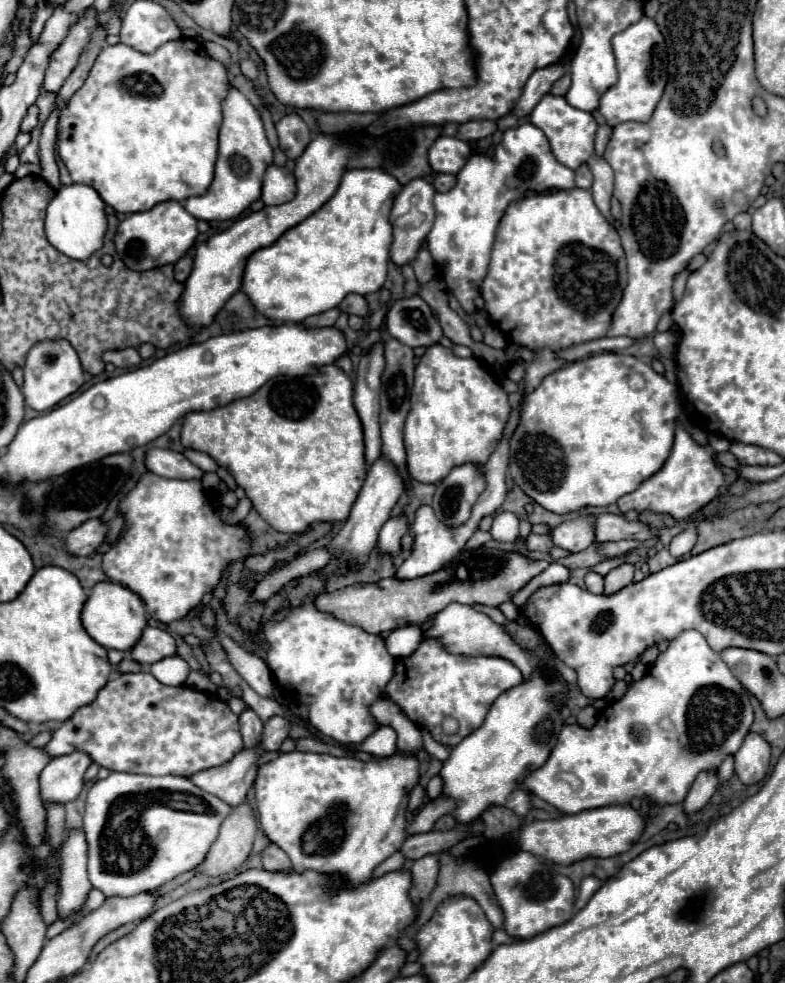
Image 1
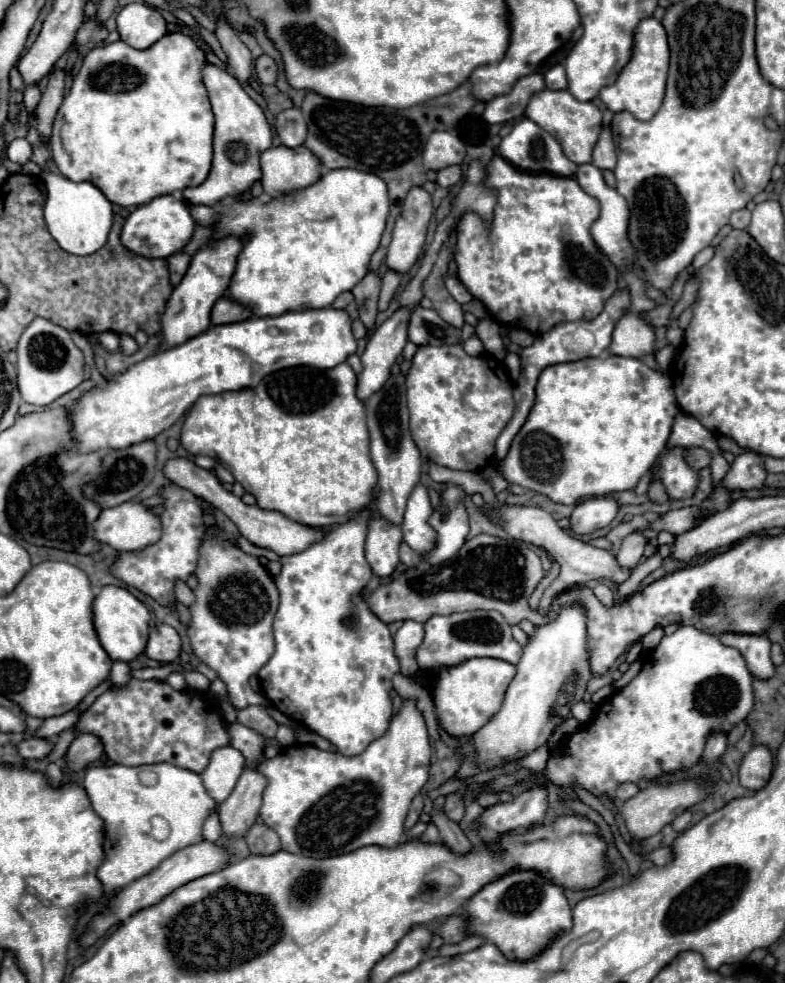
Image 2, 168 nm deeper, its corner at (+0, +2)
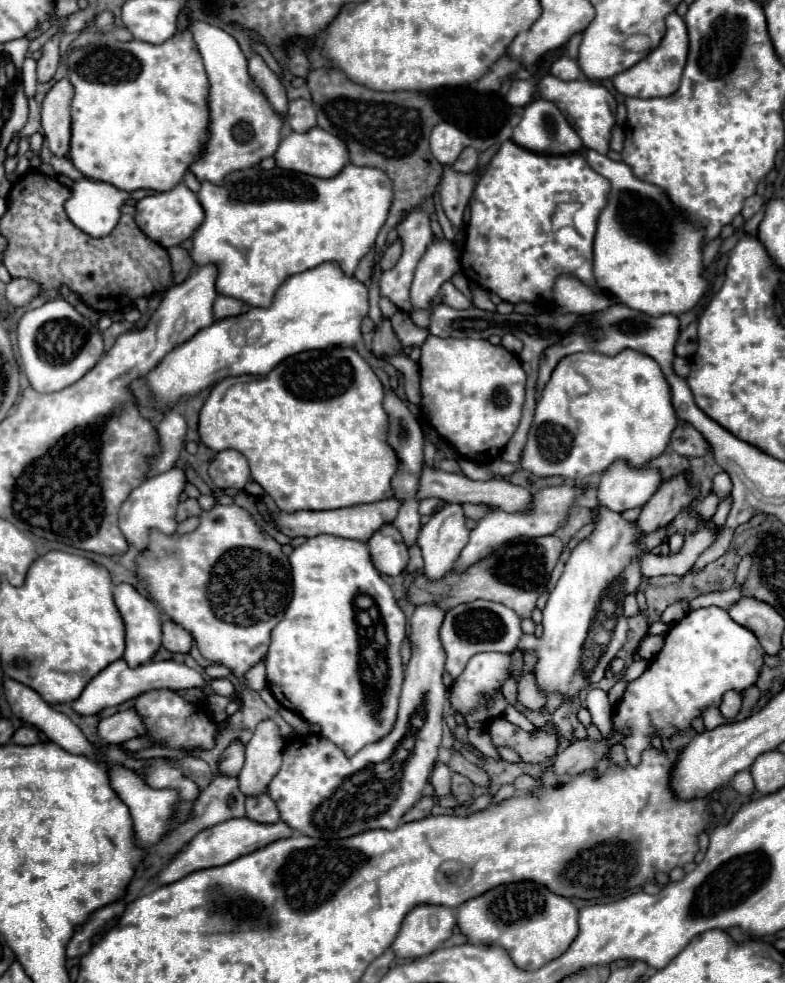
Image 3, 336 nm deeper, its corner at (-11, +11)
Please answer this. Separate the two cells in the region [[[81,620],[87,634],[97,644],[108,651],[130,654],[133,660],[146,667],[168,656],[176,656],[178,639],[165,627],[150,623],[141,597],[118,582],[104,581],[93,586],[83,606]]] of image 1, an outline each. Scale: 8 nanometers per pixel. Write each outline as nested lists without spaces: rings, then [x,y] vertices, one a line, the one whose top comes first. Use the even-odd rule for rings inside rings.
[[[98,582],[89,592],[83,606],[81,620],[87,634],[108,651],[117,650],[129,654],[139,641],[143,630],[150,623],[148,611],[139,595],[118,582]]]
[[[149,623],[129,654],[133,660],[147,667],[168,656],[176,656],[177,643],[178,639],[165,627]]]

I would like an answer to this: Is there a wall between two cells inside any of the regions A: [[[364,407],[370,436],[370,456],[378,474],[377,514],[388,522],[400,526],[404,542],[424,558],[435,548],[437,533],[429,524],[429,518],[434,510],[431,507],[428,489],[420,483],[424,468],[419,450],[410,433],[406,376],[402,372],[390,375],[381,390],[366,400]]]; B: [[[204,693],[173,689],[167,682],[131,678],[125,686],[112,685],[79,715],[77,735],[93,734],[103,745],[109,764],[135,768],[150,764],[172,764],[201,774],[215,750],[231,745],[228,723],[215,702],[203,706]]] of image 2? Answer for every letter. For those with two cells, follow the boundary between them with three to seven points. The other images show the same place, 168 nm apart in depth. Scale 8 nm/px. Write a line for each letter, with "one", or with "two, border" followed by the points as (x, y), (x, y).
A: two, border (420, 483), (408, 496), (400, 525)
B: one

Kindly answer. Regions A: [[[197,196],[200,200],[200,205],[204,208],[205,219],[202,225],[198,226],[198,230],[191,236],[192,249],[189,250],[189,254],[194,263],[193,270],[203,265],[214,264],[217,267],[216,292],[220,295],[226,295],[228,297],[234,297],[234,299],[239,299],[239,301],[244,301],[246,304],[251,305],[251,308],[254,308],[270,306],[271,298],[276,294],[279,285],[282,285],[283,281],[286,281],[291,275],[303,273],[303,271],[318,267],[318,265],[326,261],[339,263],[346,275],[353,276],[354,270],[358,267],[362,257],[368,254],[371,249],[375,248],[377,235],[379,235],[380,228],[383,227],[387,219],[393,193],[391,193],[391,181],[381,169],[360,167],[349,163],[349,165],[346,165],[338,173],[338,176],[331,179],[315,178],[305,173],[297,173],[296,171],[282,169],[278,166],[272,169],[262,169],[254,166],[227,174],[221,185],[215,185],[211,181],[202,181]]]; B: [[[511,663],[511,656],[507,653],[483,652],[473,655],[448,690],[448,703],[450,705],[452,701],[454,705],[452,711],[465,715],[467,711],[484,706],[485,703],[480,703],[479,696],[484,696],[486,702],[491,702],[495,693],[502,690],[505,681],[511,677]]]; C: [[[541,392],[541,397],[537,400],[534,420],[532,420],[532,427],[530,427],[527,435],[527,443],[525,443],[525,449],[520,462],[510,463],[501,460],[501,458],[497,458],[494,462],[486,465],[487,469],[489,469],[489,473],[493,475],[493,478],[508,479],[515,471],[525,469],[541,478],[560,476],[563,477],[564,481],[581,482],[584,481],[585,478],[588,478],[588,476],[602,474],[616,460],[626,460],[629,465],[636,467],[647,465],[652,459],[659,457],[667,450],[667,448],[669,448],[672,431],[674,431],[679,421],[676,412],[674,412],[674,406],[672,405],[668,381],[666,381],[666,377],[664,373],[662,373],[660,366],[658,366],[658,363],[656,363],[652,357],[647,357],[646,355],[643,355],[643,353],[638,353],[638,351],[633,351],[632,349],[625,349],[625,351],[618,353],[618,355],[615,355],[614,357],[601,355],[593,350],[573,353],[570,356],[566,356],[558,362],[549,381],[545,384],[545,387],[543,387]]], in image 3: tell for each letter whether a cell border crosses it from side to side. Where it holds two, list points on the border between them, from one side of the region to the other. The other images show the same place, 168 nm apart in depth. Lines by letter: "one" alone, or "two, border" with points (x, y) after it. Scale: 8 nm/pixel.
A: one
B: one
C: one

